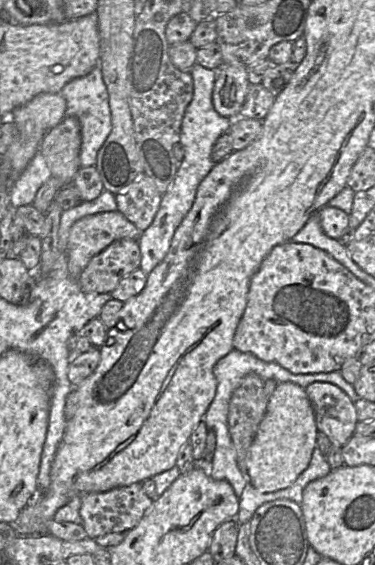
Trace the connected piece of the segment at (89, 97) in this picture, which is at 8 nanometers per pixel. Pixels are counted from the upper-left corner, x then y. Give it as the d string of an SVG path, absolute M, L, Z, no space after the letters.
M100 64L87 75L69 81L60 92L66 100L66 117L74 116L81 127L81 167L96 166L97 156L112 130L109 93L102 77Z

